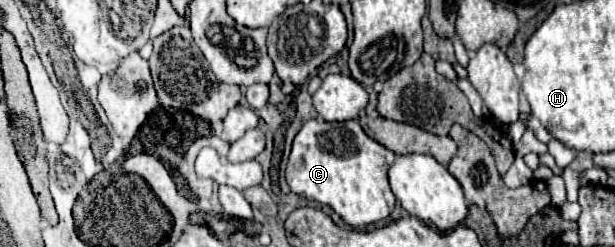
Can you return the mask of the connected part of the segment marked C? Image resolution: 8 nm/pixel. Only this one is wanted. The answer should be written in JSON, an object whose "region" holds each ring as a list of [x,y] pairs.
{"region":[[[314,118],[294,138],[286,182],[294,194],[330,206],[348,226],[360,230],[388,218],[396,206],[396,196],[388,184],[388,168],[394,158],[396,154],[372,140],[358,120],[326,122]]]}

